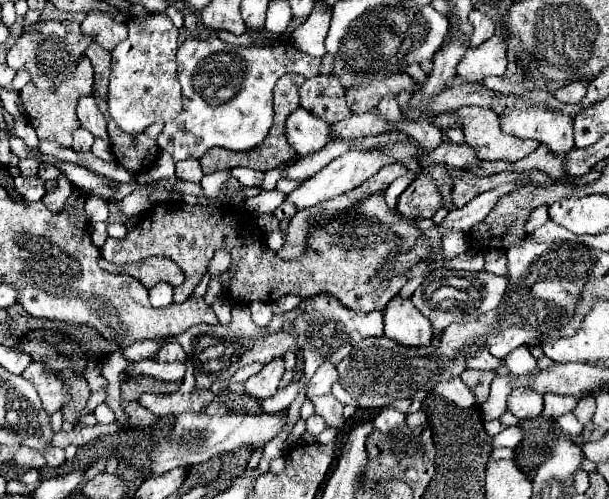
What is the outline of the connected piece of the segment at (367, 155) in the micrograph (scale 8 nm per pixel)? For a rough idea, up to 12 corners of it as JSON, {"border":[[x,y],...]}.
{"border":[[409,141],[351,149],[303,181],[287,201],[297,209],[351,191],[381,167],[401,163],[387,205],[421,171]]}

